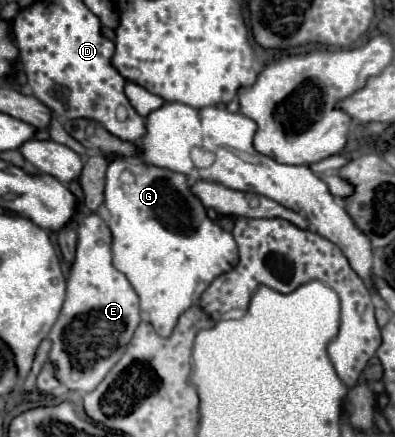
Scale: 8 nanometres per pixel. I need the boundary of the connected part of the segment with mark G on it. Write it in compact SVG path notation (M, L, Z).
M114 158L106 172L104 202L97 212L101 211L110 212L107 222L114 236L114 266L122 274L126 274L128 282L134 286L140 298L140 308L148 312L150 324L162 338L168 338L172 334L182 312L198 304L202 292L210 286L210 282L234 268L238 262L238 248L232 234L224 232L206 216L202 202L192 194L188 178L184 174L150 166L136 158Z

